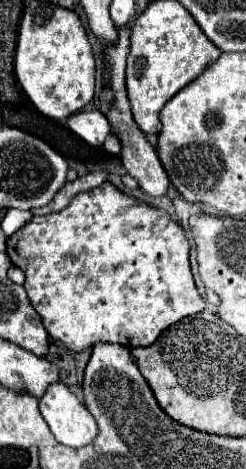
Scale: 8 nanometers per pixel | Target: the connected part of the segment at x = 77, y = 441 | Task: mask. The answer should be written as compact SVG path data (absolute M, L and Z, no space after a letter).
M55 382L45 392L45 396L39 400L39 410L59 444L69 448L83 448L99 434L91 412L61 382Z

